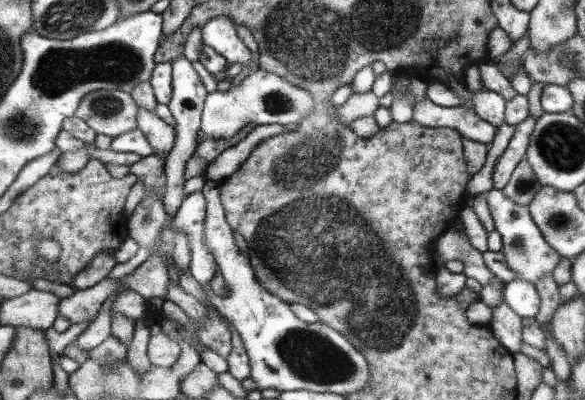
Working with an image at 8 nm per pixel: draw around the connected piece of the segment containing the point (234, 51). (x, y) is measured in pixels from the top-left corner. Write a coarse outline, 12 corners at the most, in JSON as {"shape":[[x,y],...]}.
{"shape":[[227,16],[200,27],[203,44],[246,68],[254,55]]}

